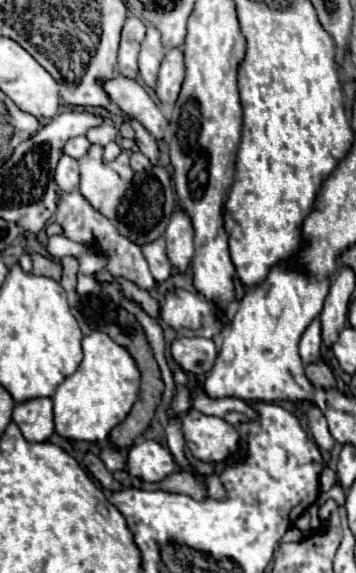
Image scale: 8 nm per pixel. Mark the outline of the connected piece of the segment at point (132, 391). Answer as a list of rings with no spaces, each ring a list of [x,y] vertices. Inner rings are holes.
[[[92,331],[82,339],[84,359],[76,373],[66,377],[56,393],[54,401],[54,425],[56,433],[64,439],[102,443],[108,439],[112,427],[122,423],[138,397],[140,373],[134,359],[124,347],[118,347],[106,333]]]

